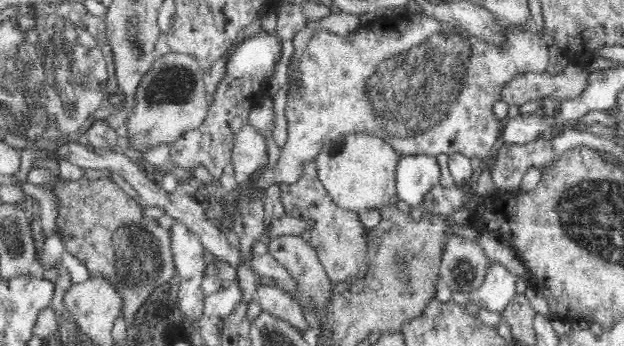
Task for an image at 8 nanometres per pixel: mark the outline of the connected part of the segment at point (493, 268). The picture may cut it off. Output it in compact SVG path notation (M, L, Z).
M489 261L488 264L482 286L473 293L453 292L451 299L455 303L463 306L471 303L479 308L498 313L506 309L516 295L517 277L498 261Z

